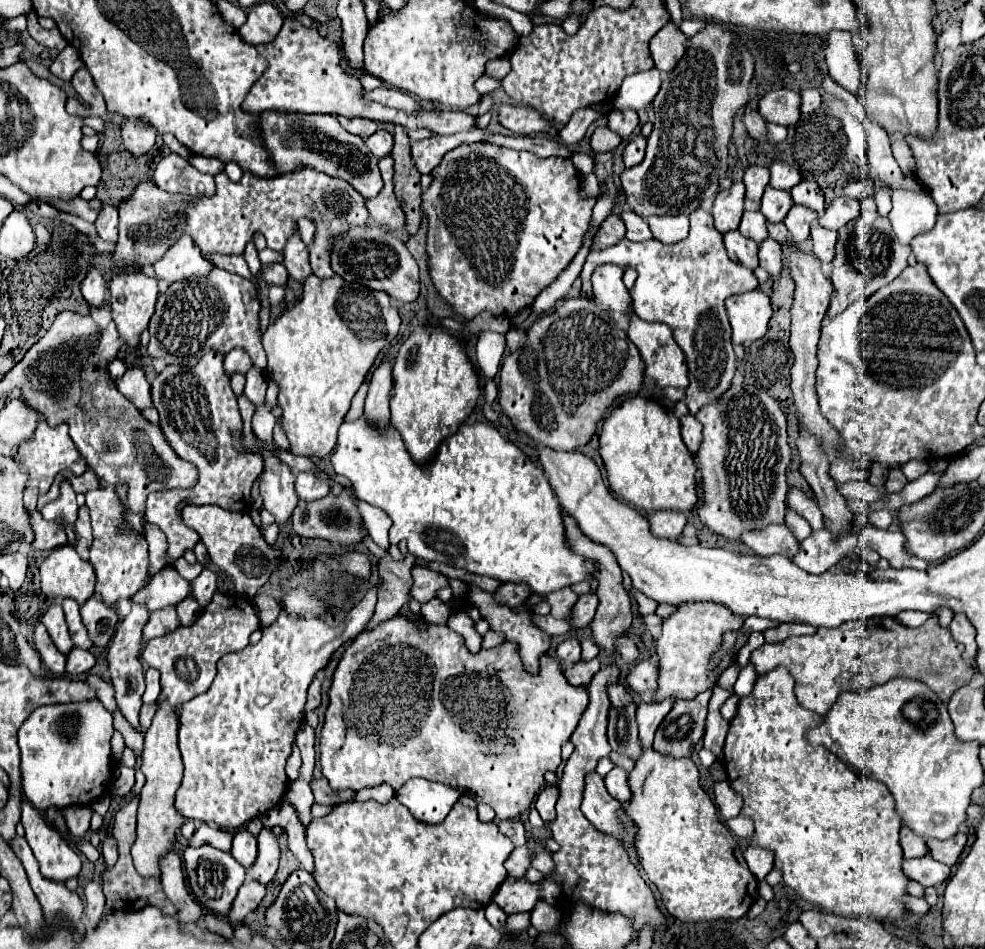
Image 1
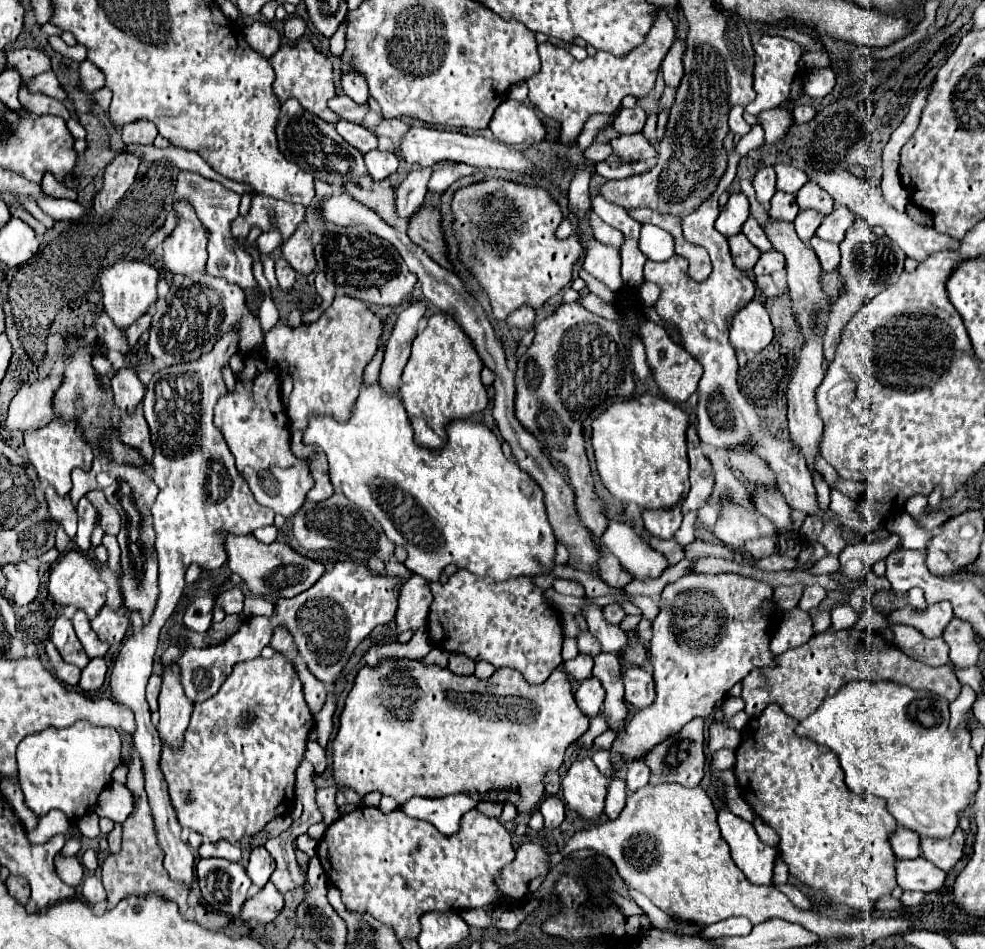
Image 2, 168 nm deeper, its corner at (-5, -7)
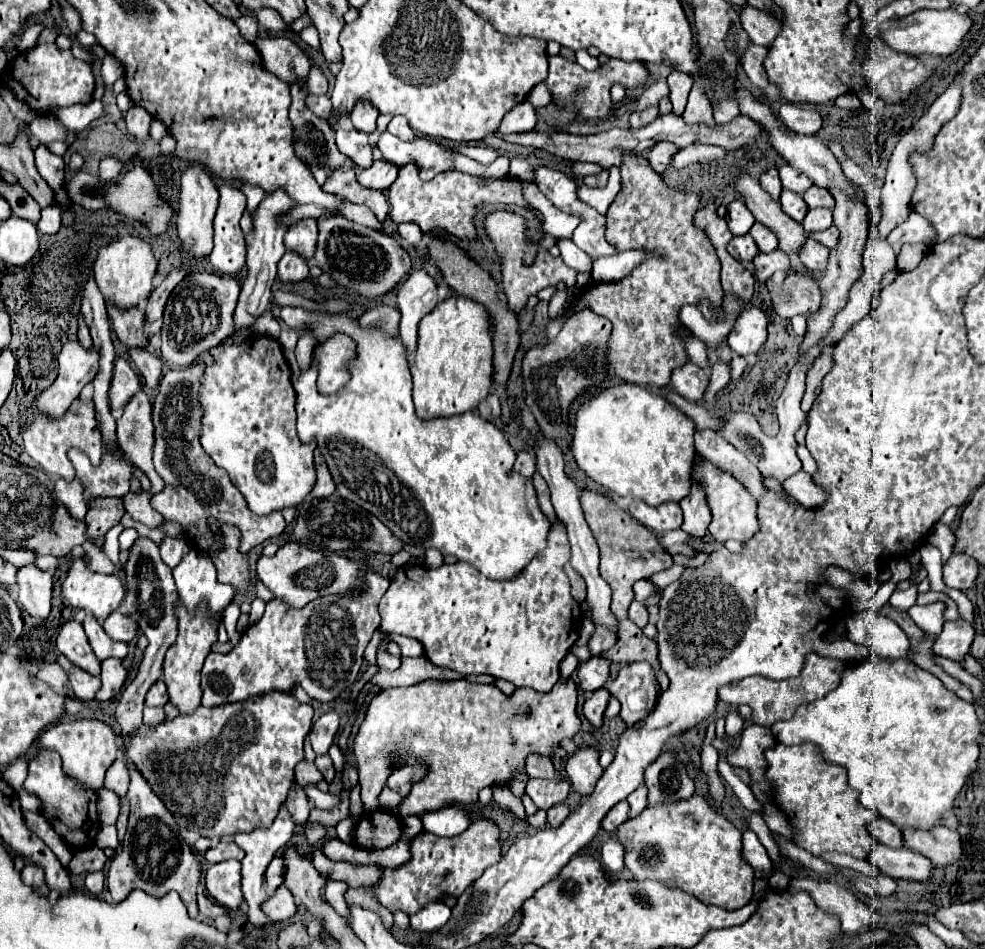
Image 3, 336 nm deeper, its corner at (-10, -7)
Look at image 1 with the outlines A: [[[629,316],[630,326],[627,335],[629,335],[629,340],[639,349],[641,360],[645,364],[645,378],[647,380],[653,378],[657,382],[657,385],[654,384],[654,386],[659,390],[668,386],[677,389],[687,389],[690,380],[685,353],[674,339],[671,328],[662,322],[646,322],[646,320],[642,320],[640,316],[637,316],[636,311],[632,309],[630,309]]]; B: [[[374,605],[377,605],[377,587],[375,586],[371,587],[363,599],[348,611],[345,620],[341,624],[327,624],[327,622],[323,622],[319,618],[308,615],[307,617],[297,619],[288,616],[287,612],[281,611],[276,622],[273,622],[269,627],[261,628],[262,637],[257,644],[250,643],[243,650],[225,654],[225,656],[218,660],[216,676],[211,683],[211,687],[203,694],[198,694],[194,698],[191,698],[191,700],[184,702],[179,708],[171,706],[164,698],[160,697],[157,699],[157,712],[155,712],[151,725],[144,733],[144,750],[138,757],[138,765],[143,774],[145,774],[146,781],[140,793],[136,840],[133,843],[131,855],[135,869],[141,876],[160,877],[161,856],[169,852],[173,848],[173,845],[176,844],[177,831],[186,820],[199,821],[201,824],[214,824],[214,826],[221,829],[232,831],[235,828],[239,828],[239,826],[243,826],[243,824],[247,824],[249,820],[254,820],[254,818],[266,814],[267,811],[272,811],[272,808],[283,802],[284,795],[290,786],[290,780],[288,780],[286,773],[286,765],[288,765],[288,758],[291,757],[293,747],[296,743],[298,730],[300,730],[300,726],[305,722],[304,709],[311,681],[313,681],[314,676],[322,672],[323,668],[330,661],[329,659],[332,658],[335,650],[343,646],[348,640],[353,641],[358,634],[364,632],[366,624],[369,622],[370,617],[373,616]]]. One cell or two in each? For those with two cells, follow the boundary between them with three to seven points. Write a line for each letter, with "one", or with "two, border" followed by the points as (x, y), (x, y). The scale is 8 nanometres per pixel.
A: one
B: two, border (179, 708), (177, 744), (183, 769), (180, 783), (173, 794), (173, 807), (185, 820)

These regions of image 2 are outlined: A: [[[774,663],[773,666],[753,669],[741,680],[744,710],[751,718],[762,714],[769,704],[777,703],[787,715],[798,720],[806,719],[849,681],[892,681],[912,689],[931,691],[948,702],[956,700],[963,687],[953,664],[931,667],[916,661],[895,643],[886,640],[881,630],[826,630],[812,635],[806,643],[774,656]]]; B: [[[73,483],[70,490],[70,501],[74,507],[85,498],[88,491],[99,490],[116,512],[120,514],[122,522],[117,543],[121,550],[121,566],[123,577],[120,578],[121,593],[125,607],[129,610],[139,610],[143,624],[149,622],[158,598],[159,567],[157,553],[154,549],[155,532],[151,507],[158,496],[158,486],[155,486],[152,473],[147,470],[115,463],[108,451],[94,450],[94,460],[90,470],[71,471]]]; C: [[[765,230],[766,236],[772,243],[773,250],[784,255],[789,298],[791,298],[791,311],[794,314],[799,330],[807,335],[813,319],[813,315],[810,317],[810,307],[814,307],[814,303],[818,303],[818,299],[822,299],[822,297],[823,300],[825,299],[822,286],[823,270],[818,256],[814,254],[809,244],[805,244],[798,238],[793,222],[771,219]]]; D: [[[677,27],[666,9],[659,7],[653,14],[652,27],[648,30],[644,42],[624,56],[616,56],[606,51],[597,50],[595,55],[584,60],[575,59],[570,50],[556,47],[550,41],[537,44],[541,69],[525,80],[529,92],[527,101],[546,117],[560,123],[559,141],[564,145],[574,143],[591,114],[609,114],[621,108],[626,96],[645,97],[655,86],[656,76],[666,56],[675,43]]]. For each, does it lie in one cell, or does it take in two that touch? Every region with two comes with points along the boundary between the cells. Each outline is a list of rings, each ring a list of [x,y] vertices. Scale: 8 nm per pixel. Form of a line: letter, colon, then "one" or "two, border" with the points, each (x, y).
A: one
B: one
C: one
D: one

